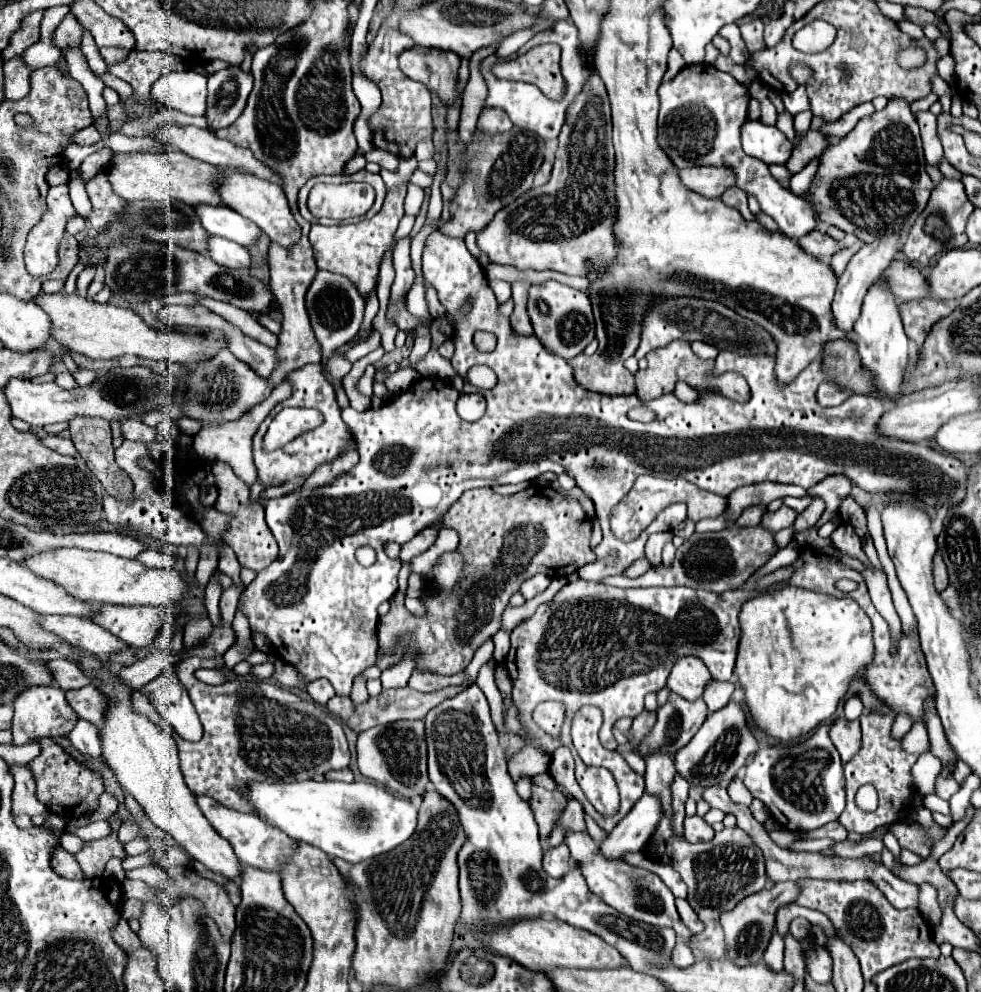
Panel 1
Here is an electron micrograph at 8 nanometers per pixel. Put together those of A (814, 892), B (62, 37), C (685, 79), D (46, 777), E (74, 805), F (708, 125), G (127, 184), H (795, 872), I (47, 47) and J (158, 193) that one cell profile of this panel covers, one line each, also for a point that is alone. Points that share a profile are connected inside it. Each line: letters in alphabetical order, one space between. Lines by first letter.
A
B
C F
D E
G J
H
I

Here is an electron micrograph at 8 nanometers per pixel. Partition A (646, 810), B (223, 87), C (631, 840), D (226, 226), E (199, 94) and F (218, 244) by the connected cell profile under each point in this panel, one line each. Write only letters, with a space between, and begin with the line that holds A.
A C
B
D
E
F

